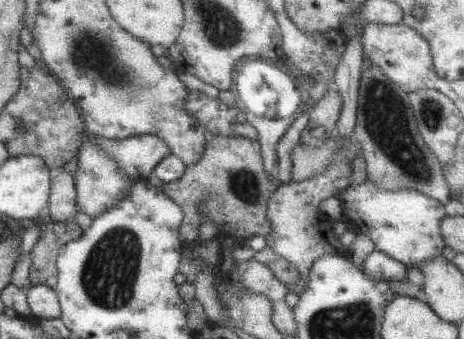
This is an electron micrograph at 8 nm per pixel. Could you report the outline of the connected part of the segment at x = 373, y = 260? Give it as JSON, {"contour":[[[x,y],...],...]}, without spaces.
{"contour":[[[373,250],[366,260],[363,260],[362,268],[359,270],[368,280],[398,282],[406,280],[405,269],[406,266],[401,262],[389,258],[379,250]]]}

